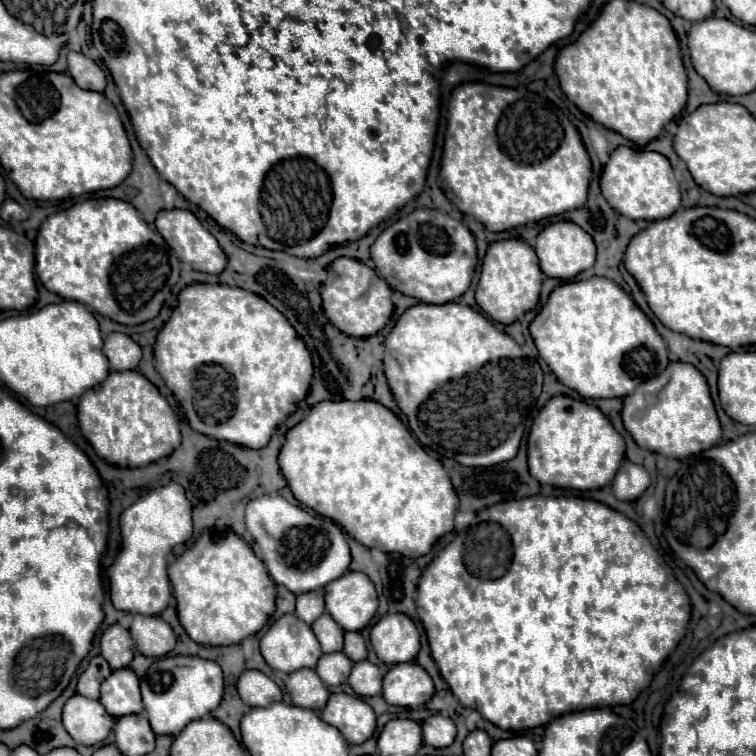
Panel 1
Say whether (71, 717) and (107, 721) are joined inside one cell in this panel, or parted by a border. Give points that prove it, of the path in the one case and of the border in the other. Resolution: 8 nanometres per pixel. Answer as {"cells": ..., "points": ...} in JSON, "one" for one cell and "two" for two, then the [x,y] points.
{"cells":"one","points":[[89,721]]}

